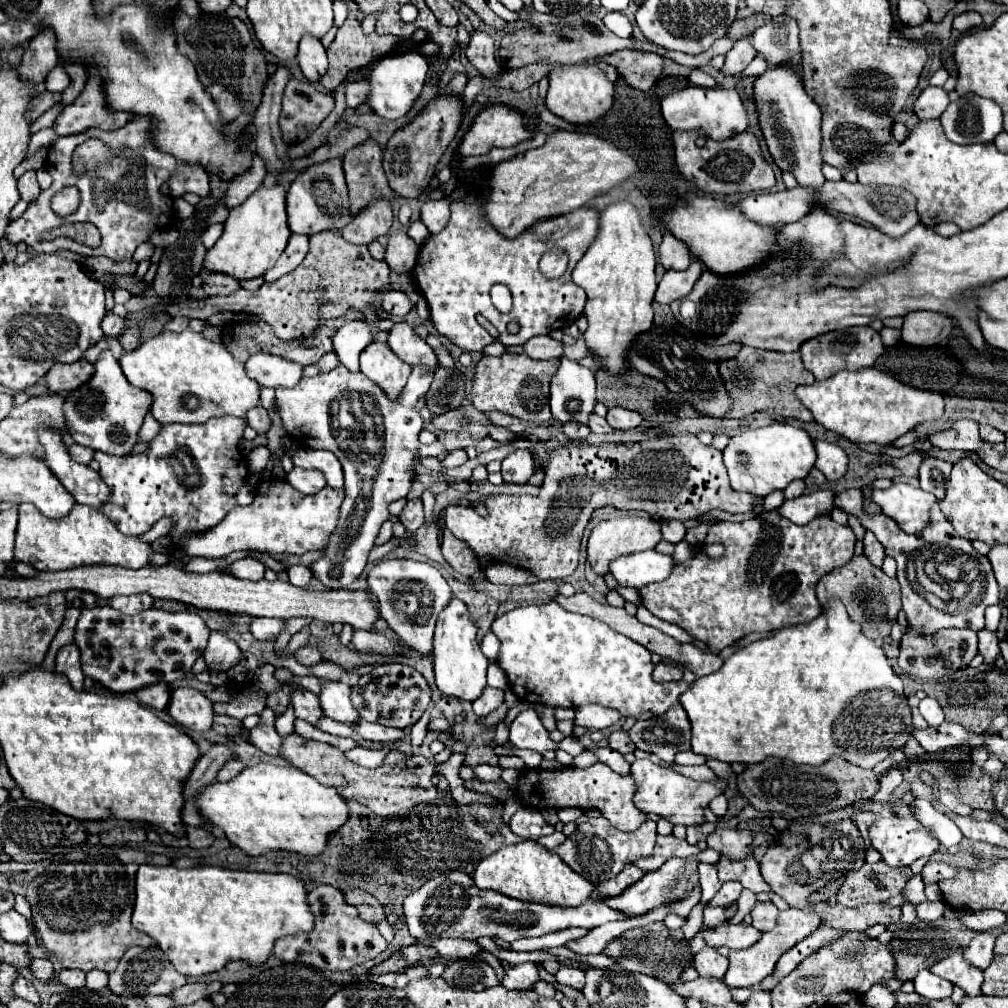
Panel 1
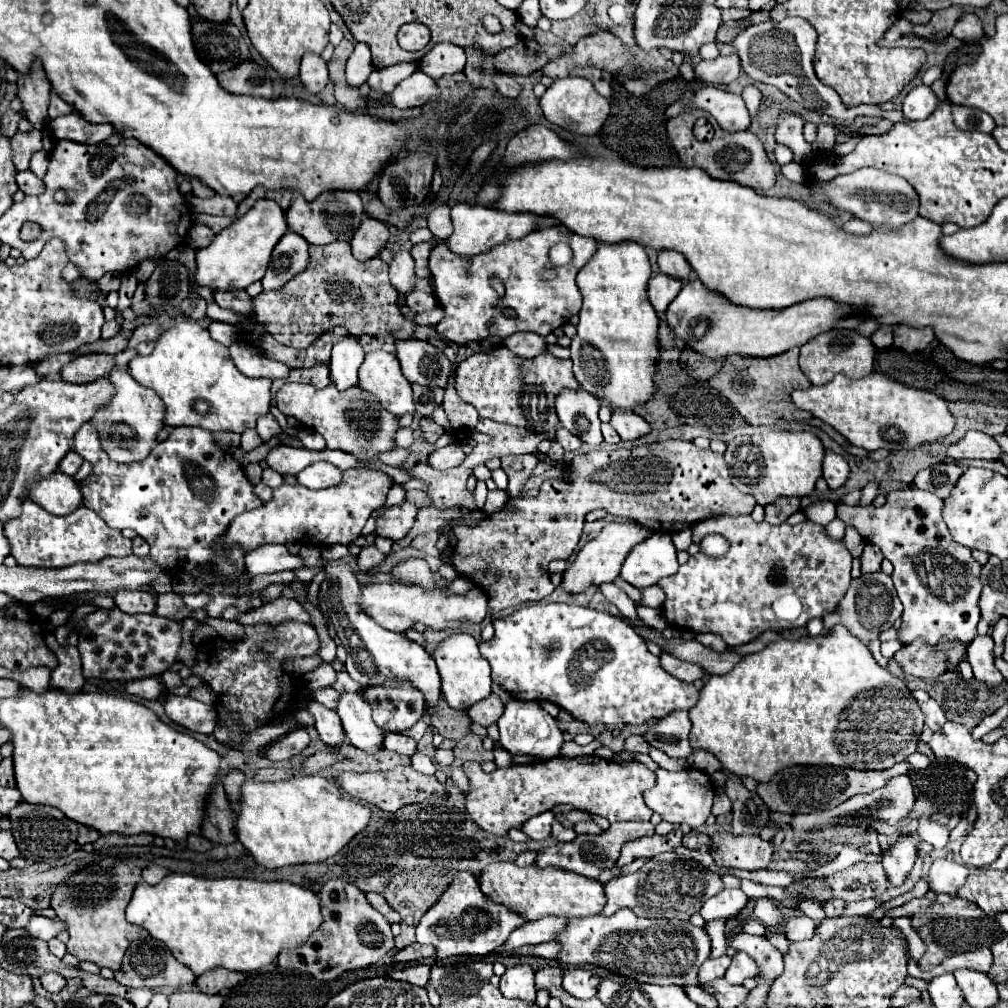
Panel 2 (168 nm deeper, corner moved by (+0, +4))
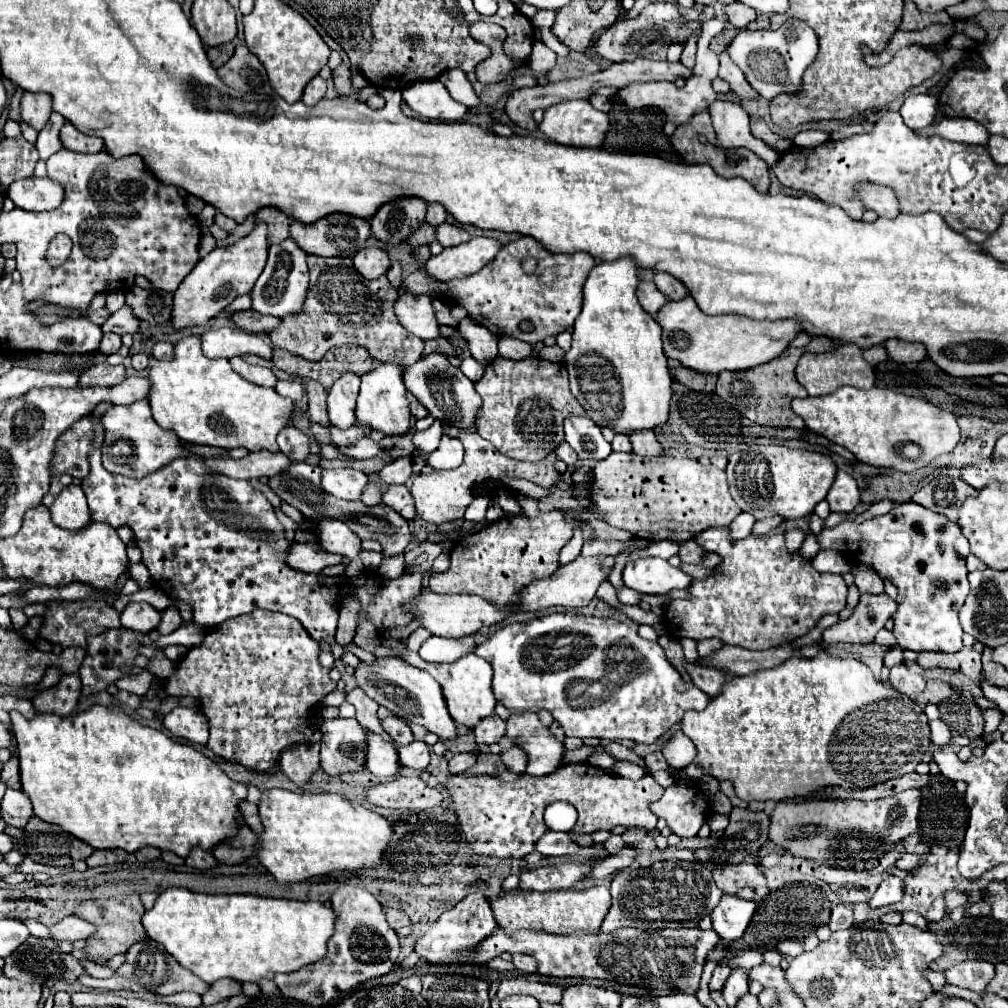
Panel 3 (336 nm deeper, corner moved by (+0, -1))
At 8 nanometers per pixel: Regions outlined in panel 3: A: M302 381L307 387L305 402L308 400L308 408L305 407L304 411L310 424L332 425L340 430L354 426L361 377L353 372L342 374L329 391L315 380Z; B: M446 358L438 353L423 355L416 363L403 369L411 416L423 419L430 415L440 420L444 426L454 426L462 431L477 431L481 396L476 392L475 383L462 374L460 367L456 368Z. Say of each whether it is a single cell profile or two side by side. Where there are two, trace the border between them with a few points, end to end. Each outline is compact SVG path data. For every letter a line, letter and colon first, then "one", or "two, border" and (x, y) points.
A: two, border (327, 391), (326, 413), (329, 424)
B: two, border (407, 392), (409, 391), (429, 414)

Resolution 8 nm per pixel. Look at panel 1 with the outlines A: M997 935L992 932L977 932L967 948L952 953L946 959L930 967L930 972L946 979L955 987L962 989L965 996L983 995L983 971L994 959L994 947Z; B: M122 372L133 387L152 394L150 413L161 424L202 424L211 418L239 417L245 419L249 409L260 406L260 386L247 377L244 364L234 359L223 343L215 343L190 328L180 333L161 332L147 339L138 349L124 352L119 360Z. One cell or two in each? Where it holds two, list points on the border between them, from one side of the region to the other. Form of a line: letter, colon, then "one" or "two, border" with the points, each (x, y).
A: two, border (962, 949), (963, 957), (982, 972)
B: one

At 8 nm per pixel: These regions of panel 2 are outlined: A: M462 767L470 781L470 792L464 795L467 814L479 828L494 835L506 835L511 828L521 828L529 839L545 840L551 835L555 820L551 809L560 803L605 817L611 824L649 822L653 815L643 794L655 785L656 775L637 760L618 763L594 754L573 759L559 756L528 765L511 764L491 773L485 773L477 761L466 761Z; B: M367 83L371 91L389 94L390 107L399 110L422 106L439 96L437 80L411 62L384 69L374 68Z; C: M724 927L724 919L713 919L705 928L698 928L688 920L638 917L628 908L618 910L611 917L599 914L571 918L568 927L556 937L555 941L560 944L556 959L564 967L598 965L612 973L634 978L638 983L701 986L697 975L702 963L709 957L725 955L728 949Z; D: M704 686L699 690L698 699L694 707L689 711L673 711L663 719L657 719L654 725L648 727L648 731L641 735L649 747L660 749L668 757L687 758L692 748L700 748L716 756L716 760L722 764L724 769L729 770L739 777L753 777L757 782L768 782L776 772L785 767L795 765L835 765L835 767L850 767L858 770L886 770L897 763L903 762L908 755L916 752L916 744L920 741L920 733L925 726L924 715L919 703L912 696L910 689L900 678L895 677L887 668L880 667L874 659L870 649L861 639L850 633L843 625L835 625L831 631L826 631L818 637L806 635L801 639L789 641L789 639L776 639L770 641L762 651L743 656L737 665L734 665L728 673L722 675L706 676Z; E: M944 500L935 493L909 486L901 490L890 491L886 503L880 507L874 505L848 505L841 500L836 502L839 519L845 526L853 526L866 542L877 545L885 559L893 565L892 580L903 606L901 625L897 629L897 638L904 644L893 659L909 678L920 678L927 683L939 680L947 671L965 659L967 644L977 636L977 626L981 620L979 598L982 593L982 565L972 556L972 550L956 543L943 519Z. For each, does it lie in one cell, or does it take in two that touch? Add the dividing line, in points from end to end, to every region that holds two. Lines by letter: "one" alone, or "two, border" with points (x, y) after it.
A: two, border (550, 811), (539, 812), (527, 820), (521, 827)
B: two, border (417, 66), (402, 79), (389, 94)
C: two, border (705, 928), (710, 941), (709, 956)
D: two, border (689, 711), (688, 718), (691, 725), (688, 741), (693, 747)
E: two, border (904, 644), (915, 639), (927, 644), (957, 639), (966, 644)

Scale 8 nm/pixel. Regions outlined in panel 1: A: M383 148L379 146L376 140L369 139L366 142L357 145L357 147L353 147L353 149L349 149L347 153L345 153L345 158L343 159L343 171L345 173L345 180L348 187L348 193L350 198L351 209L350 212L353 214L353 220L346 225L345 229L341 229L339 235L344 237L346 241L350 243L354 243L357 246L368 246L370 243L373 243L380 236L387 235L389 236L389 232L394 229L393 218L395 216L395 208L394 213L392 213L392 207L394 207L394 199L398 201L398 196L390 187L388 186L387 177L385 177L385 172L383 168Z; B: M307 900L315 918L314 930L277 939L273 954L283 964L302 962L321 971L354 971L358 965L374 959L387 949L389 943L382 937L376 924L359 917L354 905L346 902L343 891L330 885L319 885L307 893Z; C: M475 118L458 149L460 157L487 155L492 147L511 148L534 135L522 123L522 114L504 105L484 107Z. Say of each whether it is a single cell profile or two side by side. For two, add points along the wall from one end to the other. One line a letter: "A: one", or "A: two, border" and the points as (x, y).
A: two, border (392, 203), (384, 199), (378, 199), (353, 216)
B: one
C: one

